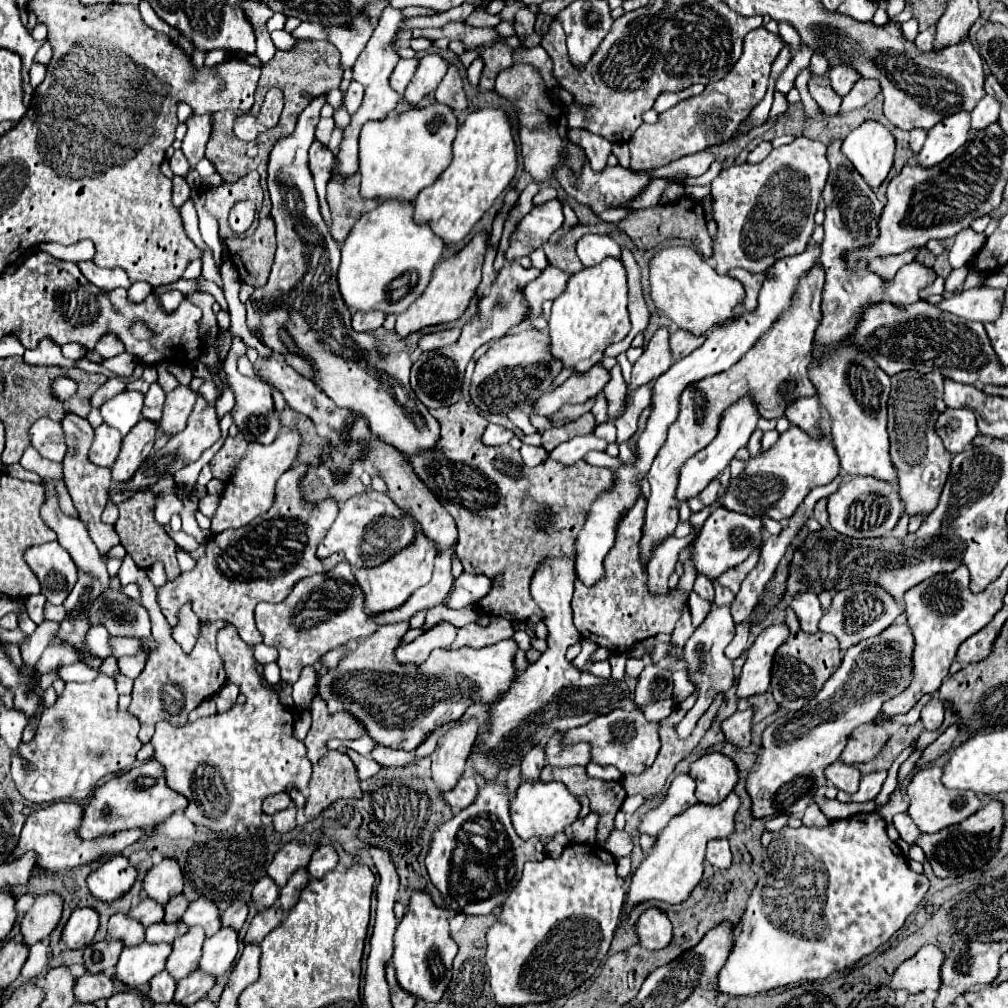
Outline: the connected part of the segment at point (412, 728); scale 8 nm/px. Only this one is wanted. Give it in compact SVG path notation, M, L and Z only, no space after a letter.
M408 623L378 629L352 649L338 669L330 669L320 679L320 695L326 699L328 711L348 709L358 719L364 719L368 735L378 745L414 751L434 727L462 717L474 703L492 703L518 679L514 665L518 643L514 639L482 649L436 649L422 665L398 665L392 651L406 631Z

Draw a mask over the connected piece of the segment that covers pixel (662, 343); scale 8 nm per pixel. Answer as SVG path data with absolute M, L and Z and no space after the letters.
M660 327L650 343L646 345L642 357L632 367L632 383L630 389L650 383L658 379L664 371L672 367L672 351L670 351L670 327Z

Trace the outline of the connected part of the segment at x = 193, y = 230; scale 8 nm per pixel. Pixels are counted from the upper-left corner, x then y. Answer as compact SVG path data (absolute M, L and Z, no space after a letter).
M188 199L184 205L182 205L182 219L184 219L184 229L188 231L188 237L194 239L194 243L204 249L204 241L200 237L200 231L198 231L198 215L196 215L196 207L194 207L194 201Z

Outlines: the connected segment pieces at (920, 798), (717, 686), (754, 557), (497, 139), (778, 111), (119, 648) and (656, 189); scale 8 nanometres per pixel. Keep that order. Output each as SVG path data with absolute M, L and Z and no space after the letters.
M938 765L920 769L918 773L914 773L906 793L910 797L908 815L922 829L922 833L936 833L936 831L942 831L942 829L946 829L950 825L958 825L964 819L968 819L970 815L974 815L978 809L984 807L984 803L972 791L952 791L952 789L946 789L942 785L942 769Z
M712 601L712 611L710 615L704 619L704 623L694 631L694 635L686 641L684 645L684 661L688 663L688 679L694 683L696 691L698 691L698 699L694 703L694 707L684 715L684 719L676 725L676 733L686 739L690 737L692 729L696 727L698 719L704 715L704 711L712 705L714 697L728 691L732 685L734 685L734 668L733 661L730 661L726 655L724 655L724 649L728 647L730 641L734 637L734 619L730 615L730 609L728 607L718 607L714 605Z
M756 547L756 551L752 551L750 557L748 557L744 563L740 563L738 567L732 567L732 569L724 571L724 573L718 577L718 583L720 583L722 587L728 587L728 589L736 595L736 593L740 591L742 579L746 577L748 571L752 571L752 567L758 563L758 559L760 559L760 547Z
M484 107L478 111L472 111L466 121L460 125L458 135L454 139L454 159L448 165L448 169L436 179L434 185L420 191L416 205L416 221L418 223L430 223L432 231L444 239L446 245L462 241L470 229L476 225L476 221L492 207L496 197L510 185L510 181L516 175L518 157L516 157L516 141L512 131L512 119L502 107Z
M776 91L776 93L774 93L774 105L772 105L772 109L770 109L770 115L768 115L768 121L766 121L766 123L774 121L774 119L776 119L778 115L782 115L786 109L788 109L788 99L786 99L786 95L780 93L780 91Z
M112 637L112 649L114 649L114 657L124 657L124 655L136 655L136 653L144 653L146 649L142 647L140 639L132 639L132 637Z
M654 179L654 181L642 191L642 195L640 195L638 199L634 199L632 203L628 203L628 205L624 205L624 207L626 207L626 209L646 209L646 207L654 207L654 205L658 205L664 189L670 187L672 183L678 183L678 181L676 181L676 179Z

